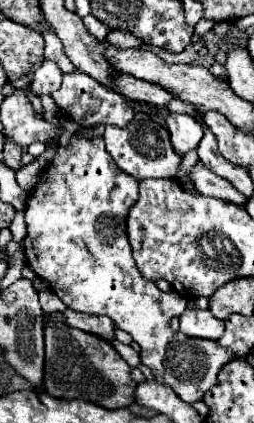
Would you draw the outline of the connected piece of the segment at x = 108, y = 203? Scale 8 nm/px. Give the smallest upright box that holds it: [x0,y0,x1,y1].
[23,134,235,404]

